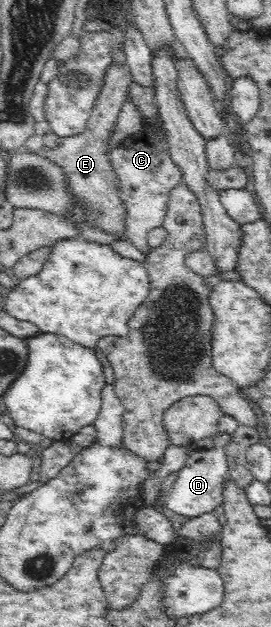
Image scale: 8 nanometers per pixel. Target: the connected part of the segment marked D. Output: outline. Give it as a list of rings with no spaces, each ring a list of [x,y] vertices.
[[[217,434],[212,437],[216,447],[214,449],[191,448],[189,459],[178,472],[176,483],[164,497],[164,509],[174,511],[189,518],[201,516],[206,512],[213,513],[214,509],[223,502],[222,483],[231,479],[228,474],[228,459],[222,445],[230,441],[228,434]]]

